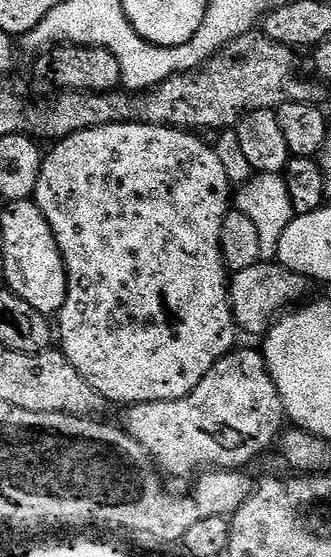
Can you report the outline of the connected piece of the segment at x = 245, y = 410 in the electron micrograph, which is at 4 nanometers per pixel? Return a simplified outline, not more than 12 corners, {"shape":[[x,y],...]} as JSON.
{"shape":[[258,348],[226,353],[185,399],[132,405],[160,474],[242,470],[283,404]]}

